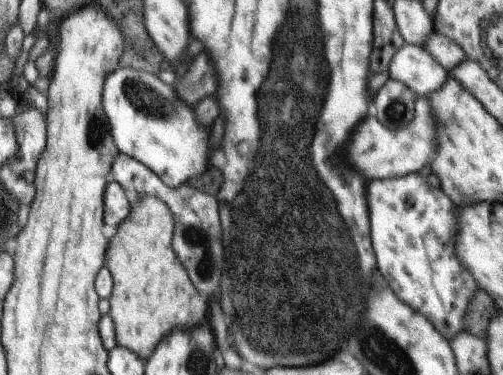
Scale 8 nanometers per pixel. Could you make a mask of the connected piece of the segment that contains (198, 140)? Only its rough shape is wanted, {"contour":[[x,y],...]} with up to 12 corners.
{"contour":[[117,68],[118,152],[169,188],[207,172],[209,128],[159,76]]}

